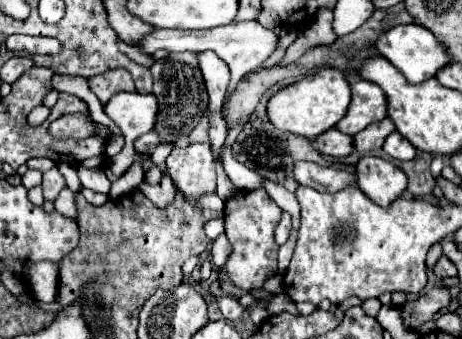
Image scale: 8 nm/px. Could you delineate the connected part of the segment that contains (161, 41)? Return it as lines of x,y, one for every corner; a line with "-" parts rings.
241,21
241,23
231,23
231,25
223,25
223,27
213,27
213,29
205,29
205,31
179,31
179,29
157,29
147,33
141,41
135,41
135,45
145,53
145,55
155,55
155,51
165,49
171,53
179,53
179,51
213,51
217,53
231,71
231,81
227,87
227,97
231,95
231,91
235,91
237,83
241,81
241,77
249,71
253,71
259,63
263,63
277,47
277,35
265,27
261,27
257,21

